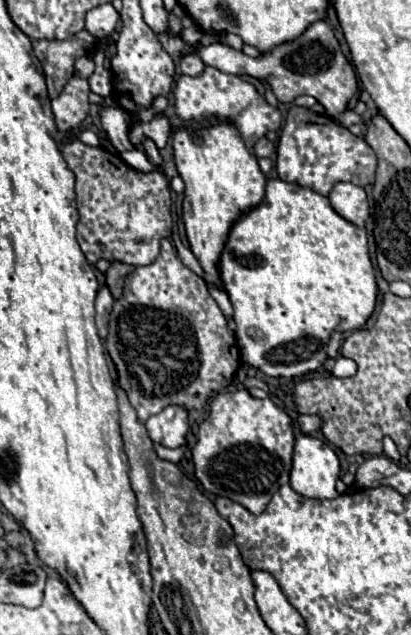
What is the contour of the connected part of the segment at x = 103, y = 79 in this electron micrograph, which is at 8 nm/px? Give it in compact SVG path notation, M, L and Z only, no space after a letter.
M99 49L94 55L95 72L89 76L89 88L91 92L99 96L109 96L111 92L111 72L104 66L105 55L102 49Z

